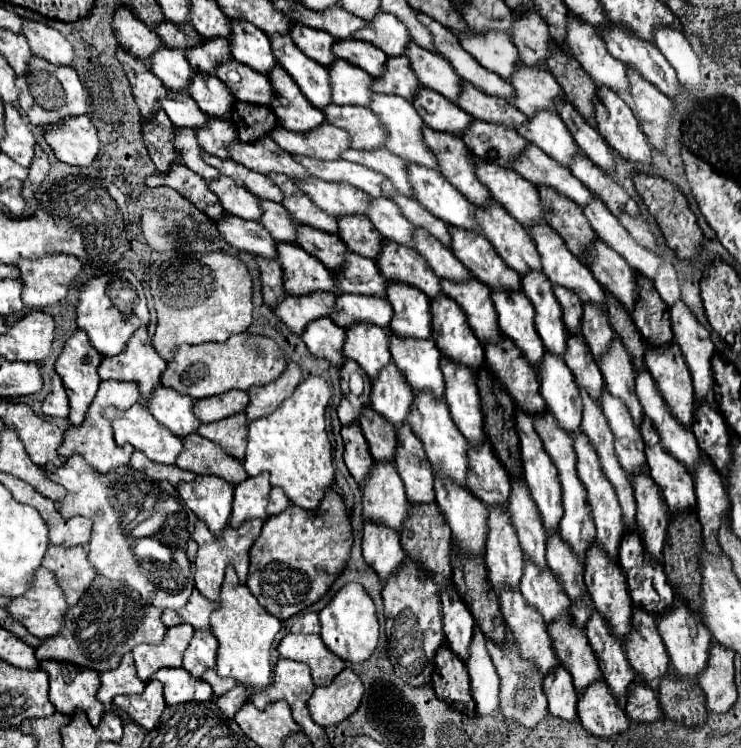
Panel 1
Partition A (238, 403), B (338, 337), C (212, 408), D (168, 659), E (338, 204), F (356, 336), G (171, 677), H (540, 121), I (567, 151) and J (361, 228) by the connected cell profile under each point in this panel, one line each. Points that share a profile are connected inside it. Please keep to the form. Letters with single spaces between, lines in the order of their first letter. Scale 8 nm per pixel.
A C
B
D
E
F
G
H I
J

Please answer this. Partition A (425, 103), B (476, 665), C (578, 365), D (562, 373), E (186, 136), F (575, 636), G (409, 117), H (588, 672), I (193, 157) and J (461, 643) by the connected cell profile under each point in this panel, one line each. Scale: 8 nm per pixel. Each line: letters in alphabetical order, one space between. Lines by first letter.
A
B
C
D
E I
F H
G
J

